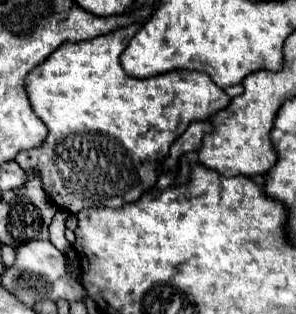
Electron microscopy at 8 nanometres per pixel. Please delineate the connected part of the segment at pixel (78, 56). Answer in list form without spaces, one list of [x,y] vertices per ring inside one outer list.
[[[130,24],[86,42],[66,42],[26,76],[30,106],[46,124],[48,136],[40,148],[20,152],[16,162],[24,170],[38,170],[50,200],[72,214],[88,206],[120,208],[128,202],[136,202],[142,192],[156,186],[156,180],[162,174],[162,160],[168,158],[172,142],[188,128],[188,124],[210,118],[214,112],[224,110],[224,102],[230,102],[224,90],[204,72],[174,70],[144,80],[128,76],[120,66],[120,50],[136,32],[138,28]]]

